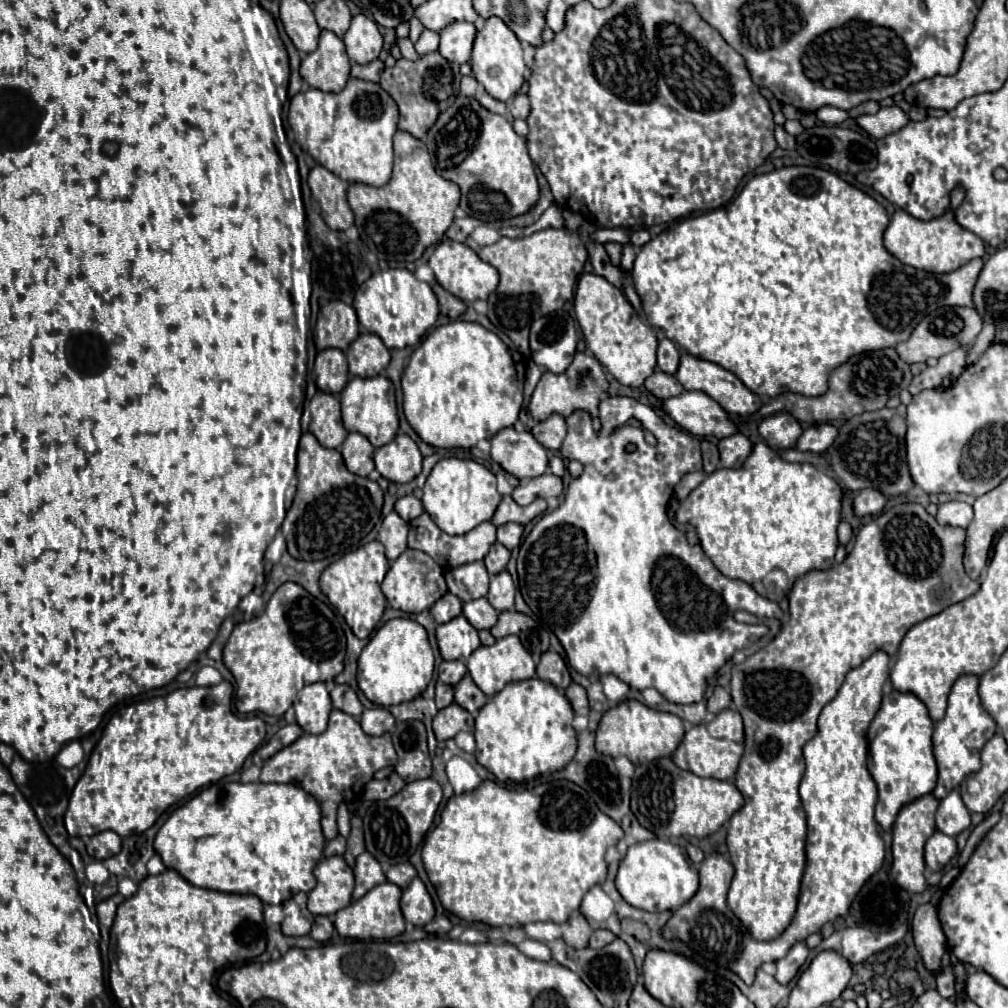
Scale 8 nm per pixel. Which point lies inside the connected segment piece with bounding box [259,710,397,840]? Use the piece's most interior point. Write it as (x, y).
(335, 766)

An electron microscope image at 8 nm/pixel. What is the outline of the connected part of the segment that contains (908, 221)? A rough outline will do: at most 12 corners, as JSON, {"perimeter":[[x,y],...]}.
{"perimeter":[[965,193],[949,212],[917,220],[897,210],[885,248],[907,266],[949,272],[983,258],[983,240],[953,218]]}

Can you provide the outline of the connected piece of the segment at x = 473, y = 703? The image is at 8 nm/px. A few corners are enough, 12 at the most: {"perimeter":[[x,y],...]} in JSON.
{"perimeter":[[469,674],[455,686],[455,704],[475,716],[487,696]]}

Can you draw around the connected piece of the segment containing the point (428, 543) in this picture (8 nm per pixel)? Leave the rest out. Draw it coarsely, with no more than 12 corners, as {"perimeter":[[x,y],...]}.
{"perimeter":[[427,512],[409,522],[409,548],[443,570],[483,560],[495,526],[445,534]]}

